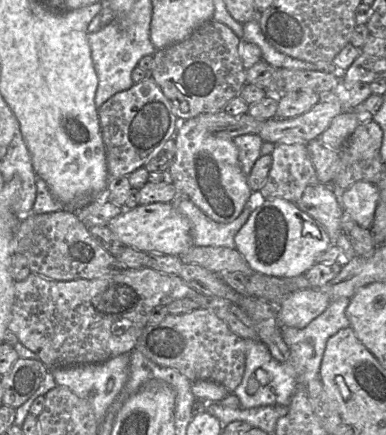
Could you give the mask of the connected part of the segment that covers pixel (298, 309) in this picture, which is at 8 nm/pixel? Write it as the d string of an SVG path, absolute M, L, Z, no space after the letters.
M319 289L295 291L276 308L277 319L281 326L302 329L322 314L330 303L330 296Z

